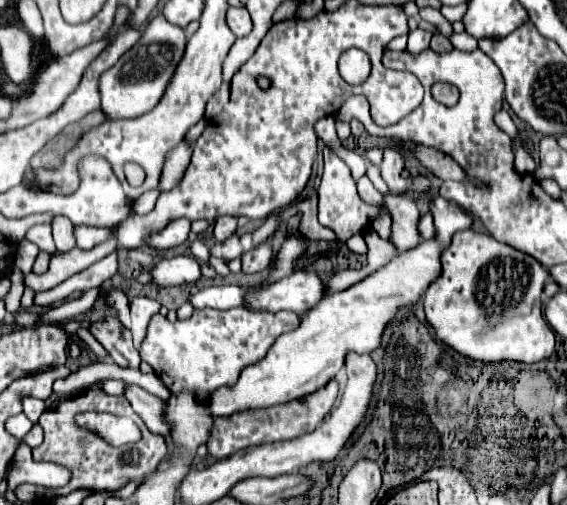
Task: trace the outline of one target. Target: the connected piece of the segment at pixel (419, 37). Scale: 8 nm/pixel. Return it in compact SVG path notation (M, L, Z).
M416 28L408 35L406 50L412 54L418 54L429 48L432 35L431 32L422 30L421 28Z

